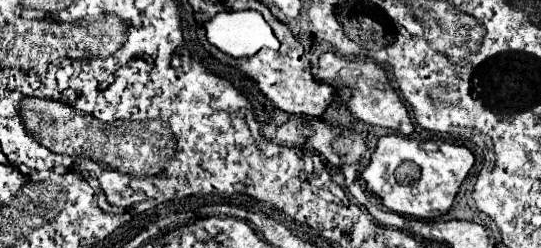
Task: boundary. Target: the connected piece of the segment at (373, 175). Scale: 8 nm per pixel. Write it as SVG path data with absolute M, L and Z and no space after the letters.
M396 133L378 139L376 151L370 157L368 167L362 171L362 179L366 181L368 191L376 193L386 209L418 219L438 219L450 211L462 181L474 165L474 155L464 145L452 145L440 139L428 141L436 142L438 147L426 151L416 139Z

